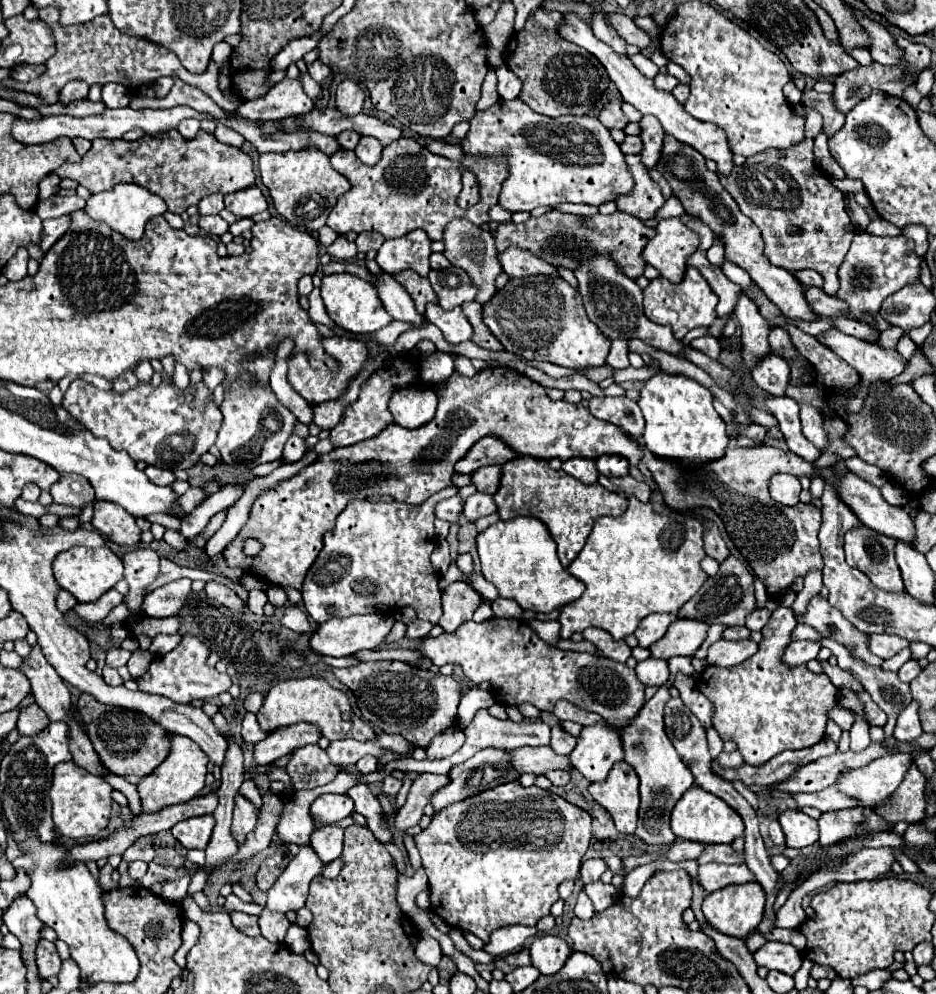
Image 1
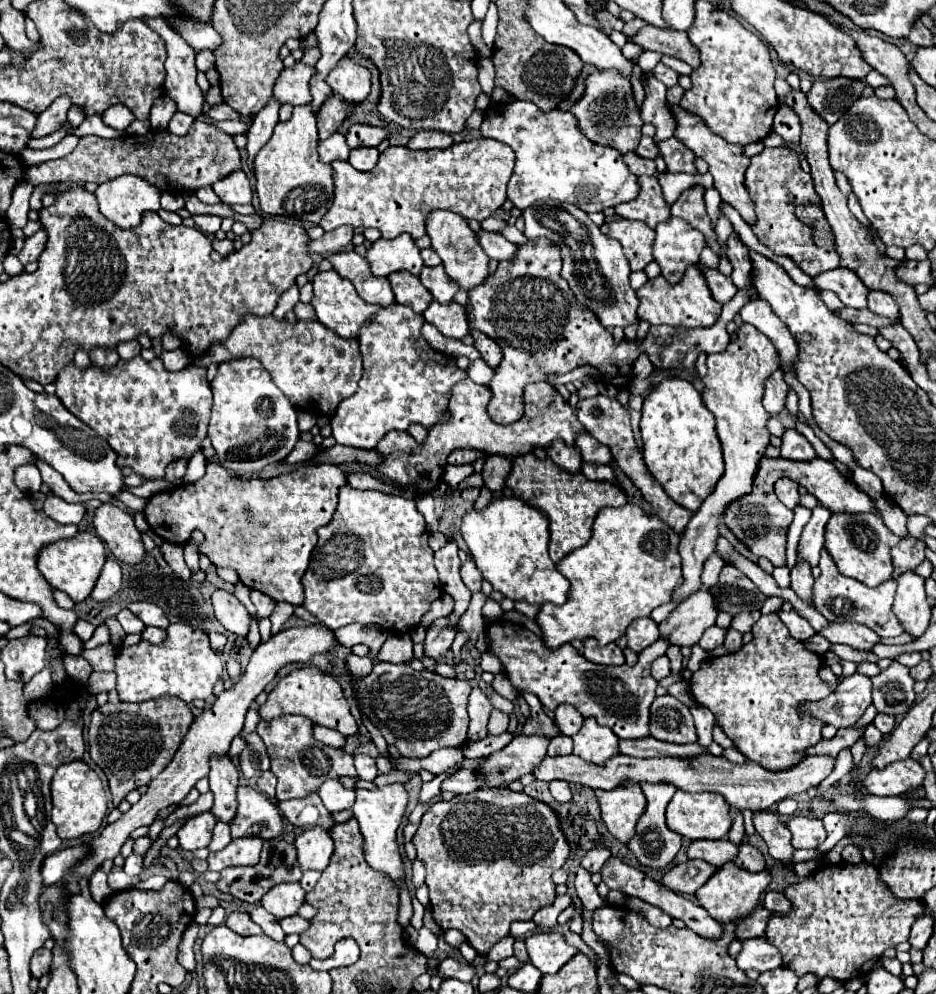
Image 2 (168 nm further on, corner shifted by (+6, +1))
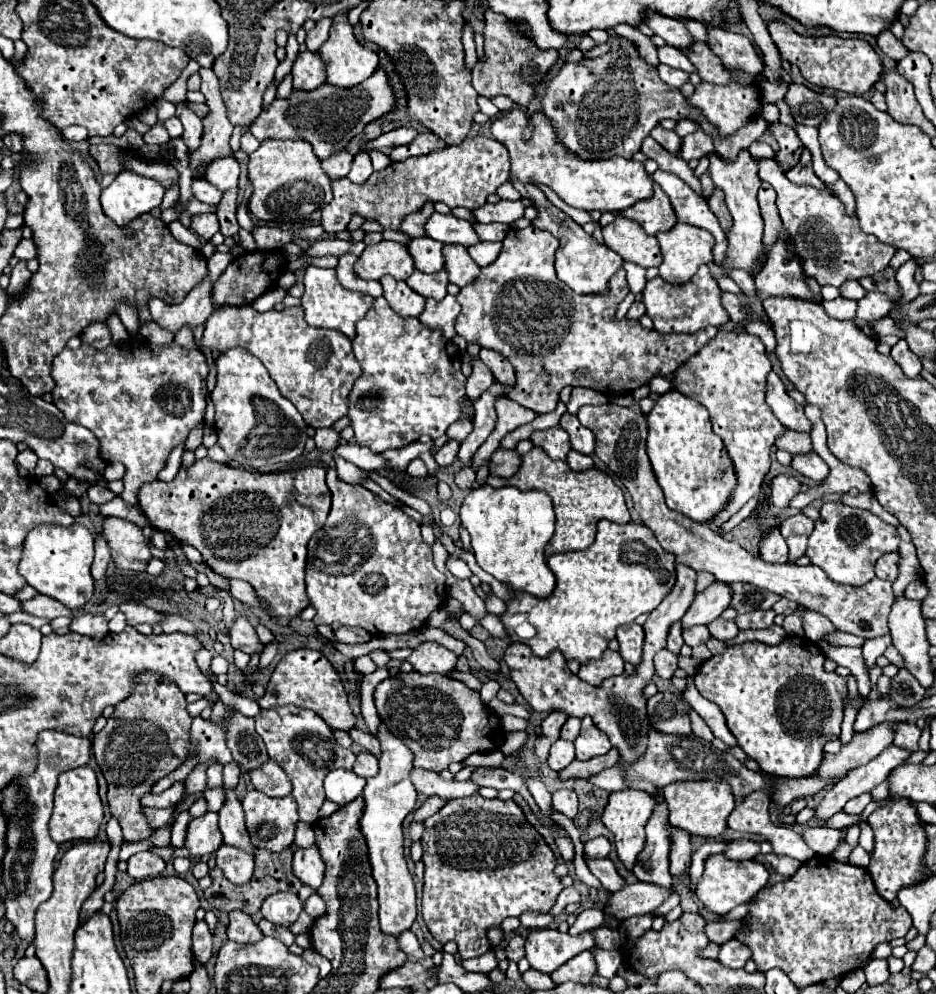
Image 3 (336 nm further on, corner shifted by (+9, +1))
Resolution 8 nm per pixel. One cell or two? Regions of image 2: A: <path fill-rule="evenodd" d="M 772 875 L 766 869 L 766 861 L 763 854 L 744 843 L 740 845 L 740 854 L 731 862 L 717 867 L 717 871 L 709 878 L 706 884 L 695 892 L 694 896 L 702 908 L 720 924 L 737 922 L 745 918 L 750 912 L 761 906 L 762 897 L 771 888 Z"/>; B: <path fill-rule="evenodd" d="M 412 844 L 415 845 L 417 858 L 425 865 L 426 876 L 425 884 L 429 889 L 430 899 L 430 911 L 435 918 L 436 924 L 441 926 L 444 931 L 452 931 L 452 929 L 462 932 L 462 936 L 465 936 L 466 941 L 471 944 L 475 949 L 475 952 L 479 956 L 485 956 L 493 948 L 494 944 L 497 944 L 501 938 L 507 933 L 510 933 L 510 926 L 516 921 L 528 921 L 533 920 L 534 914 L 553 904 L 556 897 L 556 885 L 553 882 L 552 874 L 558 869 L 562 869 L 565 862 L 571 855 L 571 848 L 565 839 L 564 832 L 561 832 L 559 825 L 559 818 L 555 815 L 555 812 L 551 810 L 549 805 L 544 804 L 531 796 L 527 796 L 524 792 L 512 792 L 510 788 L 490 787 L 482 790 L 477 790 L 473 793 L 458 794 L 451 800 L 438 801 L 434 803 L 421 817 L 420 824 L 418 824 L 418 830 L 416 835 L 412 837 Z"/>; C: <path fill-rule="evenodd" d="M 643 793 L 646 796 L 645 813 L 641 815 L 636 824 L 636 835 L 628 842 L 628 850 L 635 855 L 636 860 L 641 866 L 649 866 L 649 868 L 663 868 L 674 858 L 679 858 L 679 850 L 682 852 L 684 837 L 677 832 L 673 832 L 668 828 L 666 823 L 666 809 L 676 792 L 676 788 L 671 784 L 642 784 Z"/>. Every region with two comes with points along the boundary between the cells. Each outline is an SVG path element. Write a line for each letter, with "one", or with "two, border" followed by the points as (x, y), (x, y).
A: two, border (732, 861), (740, 867), (753, 872), (766, 869)
B: one
C: one

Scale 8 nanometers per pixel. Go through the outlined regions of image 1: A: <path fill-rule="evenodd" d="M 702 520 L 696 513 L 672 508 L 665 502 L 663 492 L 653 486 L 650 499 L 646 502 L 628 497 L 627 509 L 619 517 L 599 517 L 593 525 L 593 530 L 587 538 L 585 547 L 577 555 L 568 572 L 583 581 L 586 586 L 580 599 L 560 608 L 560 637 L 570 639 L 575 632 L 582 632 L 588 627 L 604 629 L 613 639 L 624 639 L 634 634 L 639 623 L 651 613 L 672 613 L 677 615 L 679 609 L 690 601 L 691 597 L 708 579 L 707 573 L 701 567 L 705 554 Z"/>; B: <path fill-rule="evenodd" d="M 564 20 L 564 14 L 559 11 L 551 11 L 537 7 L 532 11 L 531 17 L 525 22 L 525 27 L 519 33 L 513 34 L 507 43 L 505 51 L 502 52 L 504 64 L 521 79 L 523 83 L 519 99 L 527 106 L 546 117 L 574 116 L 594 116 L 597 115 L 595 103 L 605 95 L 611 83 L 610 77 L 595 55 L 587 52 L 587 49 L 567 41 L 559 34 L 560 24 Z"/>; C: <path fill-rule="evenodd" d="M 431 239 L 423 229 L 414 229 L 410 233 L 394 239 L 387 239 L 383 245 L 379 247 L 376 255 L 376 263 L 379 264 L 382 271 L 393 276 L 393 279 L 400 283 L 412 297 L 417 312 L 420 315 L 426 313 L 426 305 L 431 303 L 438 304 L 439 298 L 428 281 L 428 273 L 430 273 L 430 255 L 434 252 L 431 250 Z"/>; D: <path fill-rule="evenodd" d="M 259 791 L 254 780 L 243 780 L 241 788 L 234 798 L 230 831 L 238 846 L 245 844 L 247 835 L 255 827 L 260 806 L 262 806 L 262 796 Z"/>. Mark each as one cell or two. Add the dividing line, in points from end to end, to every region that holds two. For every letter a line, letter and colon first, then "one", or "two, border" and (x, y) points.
A: one
B: one
C: two, border (393, 276), (397, 272), (410, 267), (421, 276), (427, 278)
D: two, border (238, 794), (242, 794), (259, 808)

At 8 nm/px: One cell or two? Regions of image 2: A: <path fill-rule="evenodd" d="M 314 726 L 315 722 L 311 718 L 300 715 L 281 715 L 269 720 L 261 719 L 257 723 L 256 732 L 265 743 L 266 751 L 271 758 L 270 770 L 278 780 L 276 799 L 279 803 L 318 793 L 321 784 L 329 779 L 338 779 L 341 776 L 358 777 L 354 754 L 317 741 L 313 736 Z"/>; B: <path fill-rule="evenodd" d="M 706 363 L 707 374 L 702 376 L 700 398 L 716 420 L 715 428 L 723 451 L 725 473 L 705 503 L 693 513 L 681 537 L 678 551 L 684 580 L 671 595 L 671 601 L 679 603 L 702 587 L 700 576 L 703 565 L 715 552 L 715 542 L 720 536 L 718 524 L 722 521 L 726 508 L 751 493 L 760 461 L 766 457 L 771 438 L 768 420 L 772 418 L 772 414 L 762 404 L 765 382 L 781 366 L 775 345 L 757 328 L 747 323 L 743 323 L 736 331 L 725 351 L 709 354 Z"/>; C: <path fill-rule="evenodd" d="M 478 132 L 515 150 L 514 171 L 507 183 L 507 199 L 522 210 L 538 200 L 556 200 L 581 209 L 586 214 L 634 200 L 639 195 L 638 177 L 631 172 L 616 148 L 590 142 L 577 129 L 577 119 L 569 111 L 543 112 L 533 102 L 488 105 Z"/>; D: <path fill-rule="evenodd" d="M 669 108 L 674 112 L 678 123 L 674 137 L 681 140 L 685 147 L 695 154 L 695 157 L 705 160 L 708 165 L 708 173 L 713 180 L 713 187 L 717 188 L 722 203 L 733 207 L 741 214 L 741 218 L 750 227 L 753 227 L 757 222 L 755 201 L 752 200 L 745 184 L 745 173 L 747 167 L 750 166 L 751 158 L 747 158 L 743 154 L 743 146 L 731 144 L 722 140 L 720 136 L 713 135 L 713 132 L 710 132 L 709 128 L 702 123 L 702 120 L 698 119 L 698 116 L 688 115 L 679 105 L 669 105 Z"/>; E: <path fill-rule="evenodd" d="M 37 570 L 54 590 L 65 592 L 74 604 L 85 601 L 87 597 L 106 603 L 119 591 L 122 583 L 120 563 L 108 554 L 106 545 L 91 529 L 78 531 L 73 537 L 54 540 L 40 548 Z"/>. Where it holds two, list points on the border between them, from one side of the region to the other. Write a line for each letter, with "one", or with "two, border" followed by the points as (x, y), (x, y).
A: one
B: one
C: one
D: one
E: two, border (109, 555), (100, 569), (96, 582), (89, 594), (90, 596)

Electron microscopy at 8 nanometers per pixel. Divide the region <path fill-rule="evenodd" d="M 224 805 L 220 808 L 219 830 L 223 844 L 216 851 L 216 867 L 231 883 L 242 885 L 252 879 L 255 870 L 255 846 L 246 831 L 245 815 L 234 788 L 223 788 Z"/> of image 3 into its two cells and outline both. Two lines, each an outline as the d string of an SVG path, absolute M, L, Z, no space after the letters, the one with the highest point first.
M223 788L224 805L220 808L219 830L223 837L223 844L241 848L246 852L255 853L255 846L251 844L246 831L245 815L241 801L236 797L234 788Z
M221 844L216 851L216 867L231 883L242 885L252 879L255 855L235 846Z

